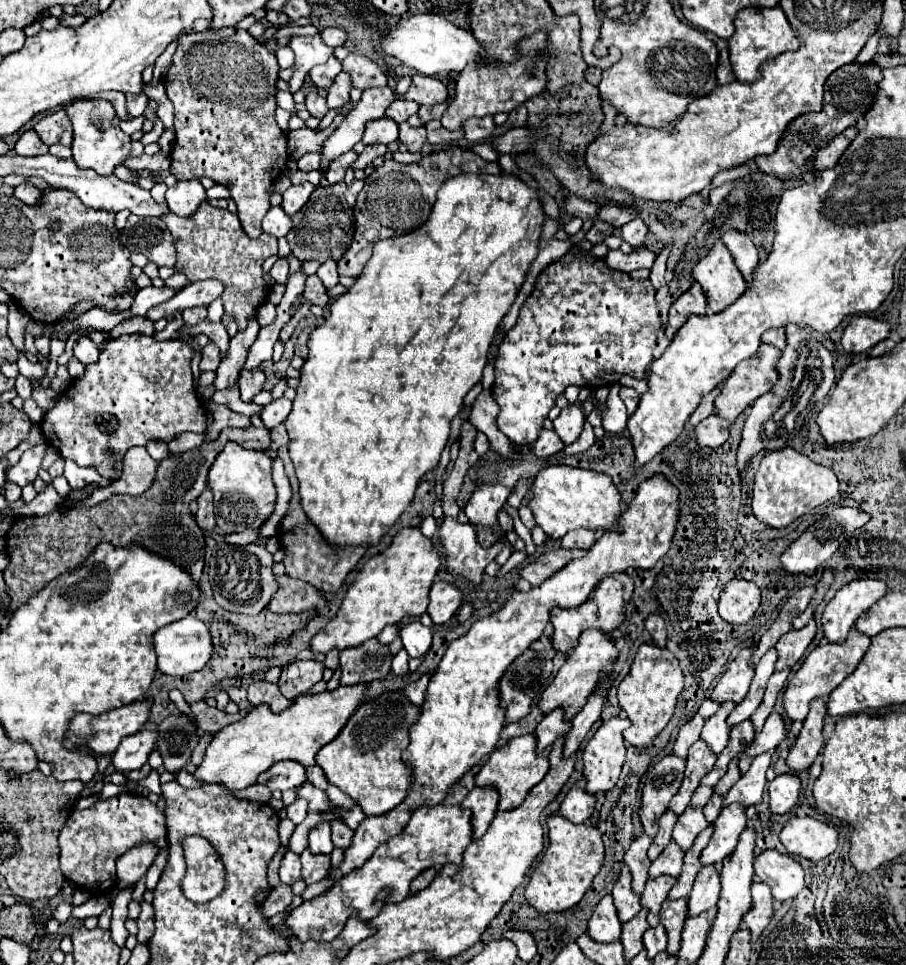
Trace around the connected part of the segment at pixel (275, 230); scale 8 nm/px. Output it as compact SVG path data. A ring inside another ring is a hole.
M273 206L263 218L263 232L275 238L283 238L291 230L291 218L283 212L281 206Z

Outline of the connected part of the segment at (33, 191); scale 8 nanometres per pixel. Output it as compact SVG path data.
M21 184L15 188L15 196L25 204L35 204L35 200L41 196L41 192L31 184Z

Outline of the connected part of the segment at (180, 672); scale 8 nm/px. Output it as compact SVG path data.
M193 612L177 622L171 622L167 626L159 628L153 634L153 648L157 654L157 668L169 676L185 676L189 672L201 670L209 662L211 652L213 652L209 630L199 618L195 618Z

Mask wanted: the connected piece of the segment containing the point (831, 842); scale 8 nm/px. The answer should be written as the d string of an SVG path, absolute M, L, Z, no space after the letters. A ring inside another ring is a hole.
M793 816L783 826L779 838L789 854L797 854L807 860L823 860L835 852L837 830L815 818Z

